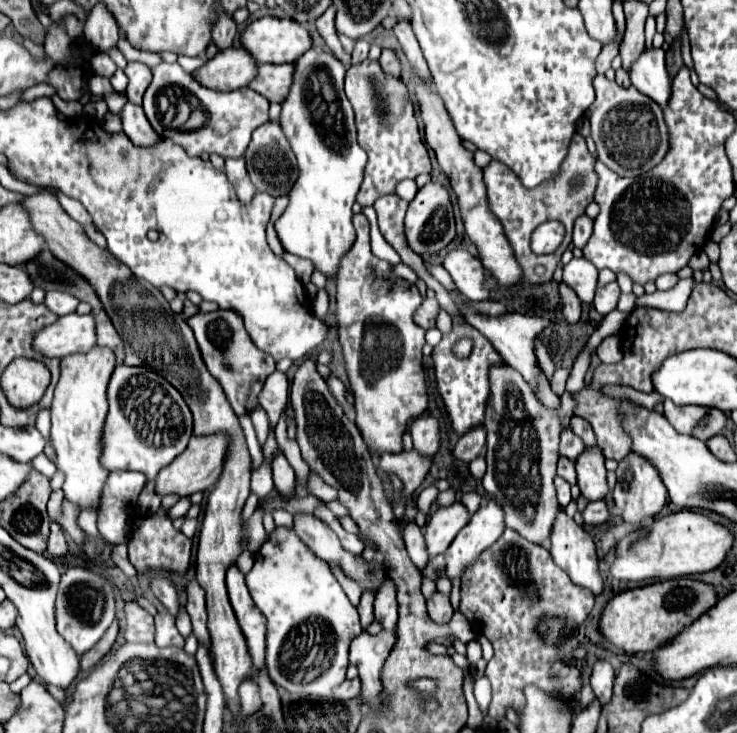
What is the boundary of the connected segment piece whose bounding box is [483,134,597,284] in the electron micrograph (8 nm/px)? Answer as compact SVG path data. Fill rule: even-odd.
M575 134L571 148L569 148L569 154L567 154L567 160L563 162L561 174L551 184L541 184L533 190L527 190L505 164L493 160L489 166L483 168L483 180L485 180L485 186L487 186L489 210L499 218L499 222L505 230L505 236L511 242L515 258L517 258L519 266L523 268L523 280L537 282L537 284L551 282L551 276L557 268L557 262L561 260L561 254L565 252L565 248L571 242L573 222L593 202L593 192L595 192L595 184L597 184L597 174L595 174L593 166L595 166L595 158L589 154L585 138L581 134ZM547 220L563 222L565 228L567 228L567 234L565 234L565 240L561 242L561 246L555 250L555 254L537 256L531 250L531 234L539 224L543 224ZM539 268L543 268L543 270L539 270Z

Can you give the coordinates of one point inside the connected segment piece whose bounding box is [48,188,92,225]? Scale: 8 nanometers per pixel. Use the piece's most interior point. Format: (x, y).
(73, 207)

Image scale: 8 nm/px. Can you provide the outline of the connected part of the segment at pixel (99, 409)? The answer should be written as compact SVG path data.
M101 346L85 354L71 354L61 360L61 378L51 404L51 444L55 448L57 470L65 474L65 498L81 510L101 508L103 486L109 470L103 468L99 456L103 452L103 426L107 416L107 384L115 368L115 354Z

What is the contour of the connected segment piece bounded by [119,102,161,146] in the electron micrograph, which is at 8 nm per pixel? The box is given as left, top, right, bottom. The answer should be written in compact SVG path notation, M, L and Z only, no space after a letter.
M127 102L123 106L123 110L119 112L121 124L123 124L123 132L129 136L129 140L135 146L151 146L155 142L159 142L159 134L155 134L155 130L151 128L151 124L147 122L143 108L137 104Z

